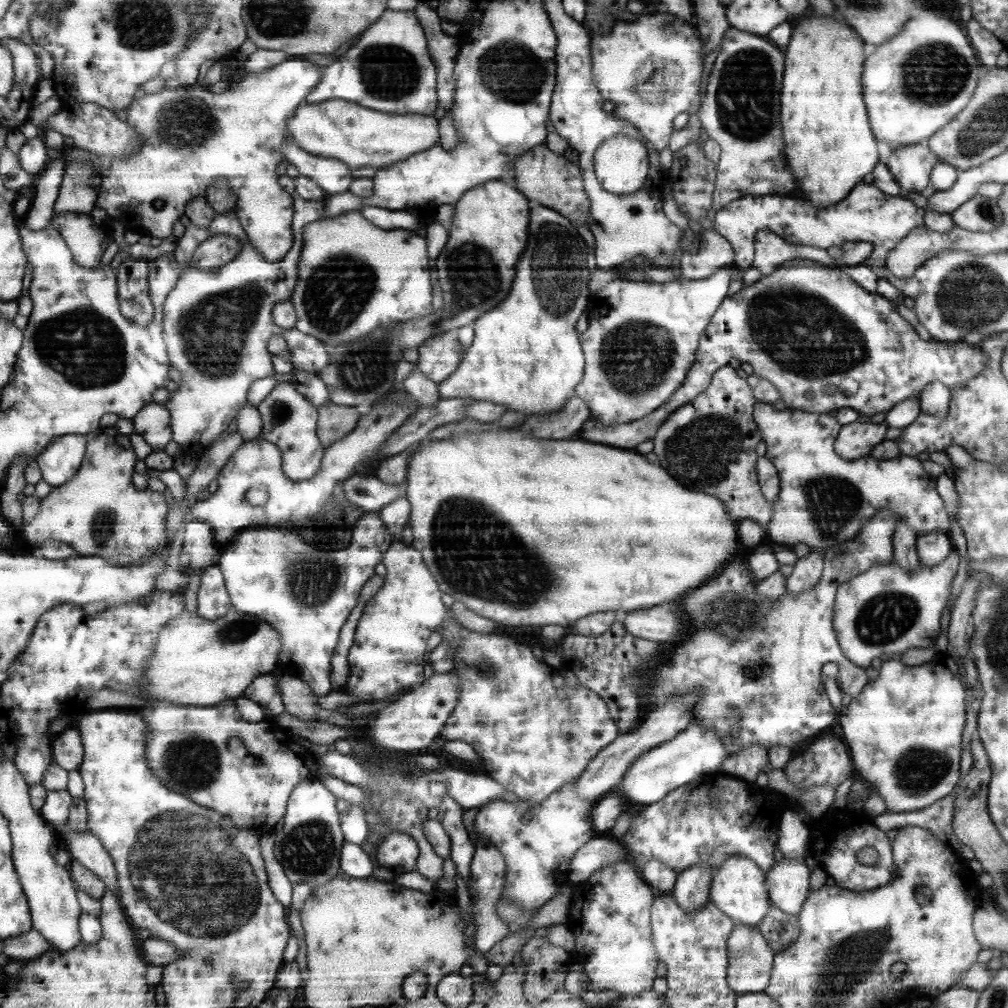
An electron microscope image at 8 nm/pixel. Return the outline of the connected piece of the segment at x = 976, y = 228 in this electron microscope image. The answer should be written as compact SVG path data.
M974 195L952 212L955 226L973 233L988 233L997 230L1004 222L1003 212L997 198Z

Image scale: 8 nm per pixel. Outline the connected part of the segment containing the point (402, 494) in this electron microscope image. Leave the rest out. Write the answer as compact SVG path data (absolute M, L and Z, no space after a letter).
M352 475L342 486L344 498L362 513L379 512L386 504L406 498L406 489L384 484L379 478Z

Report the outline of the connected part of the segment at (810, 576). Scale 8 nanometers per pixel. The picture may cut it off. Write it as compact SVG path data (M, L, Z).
M812 547L808 556L796 560L796 565L787 576L788 591L793 593L807 591L818 582L824 566L823 556L820 556L818 551Z

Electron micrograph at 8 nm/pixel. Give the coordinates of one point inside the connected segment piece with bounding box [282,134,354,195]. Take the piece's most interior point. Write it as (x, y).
(333, 176)

